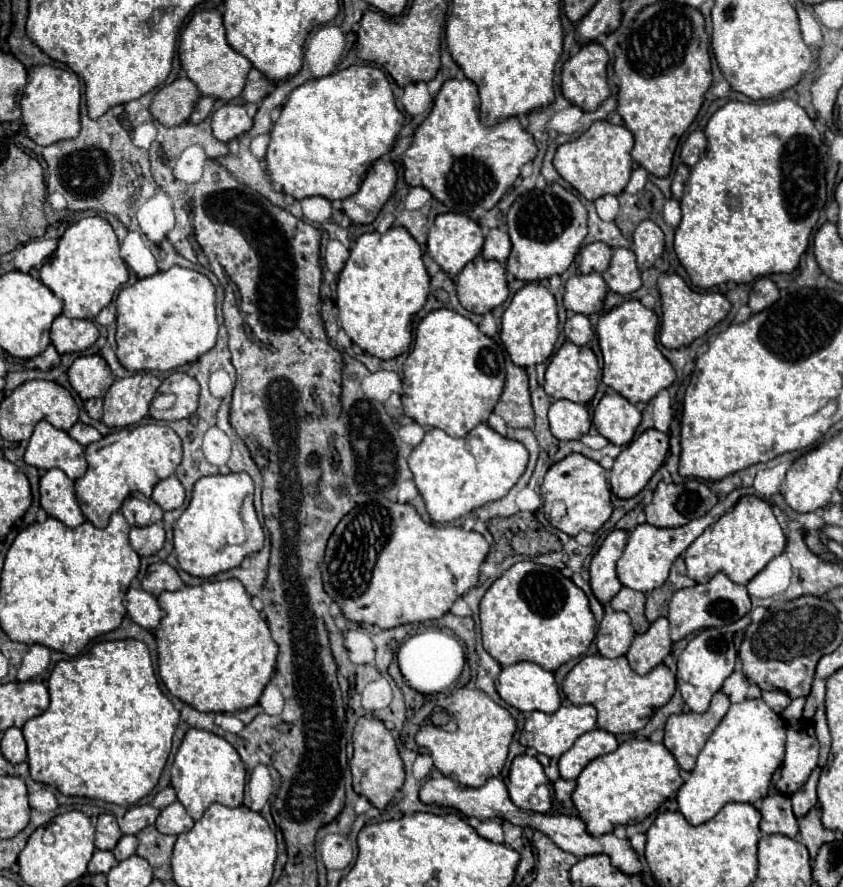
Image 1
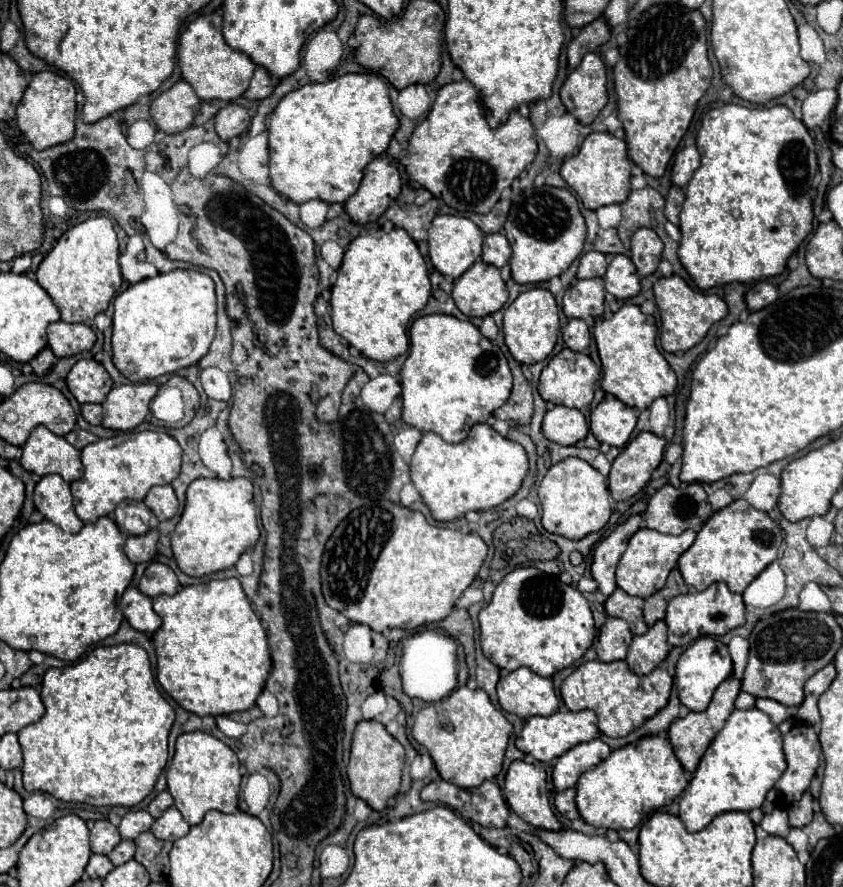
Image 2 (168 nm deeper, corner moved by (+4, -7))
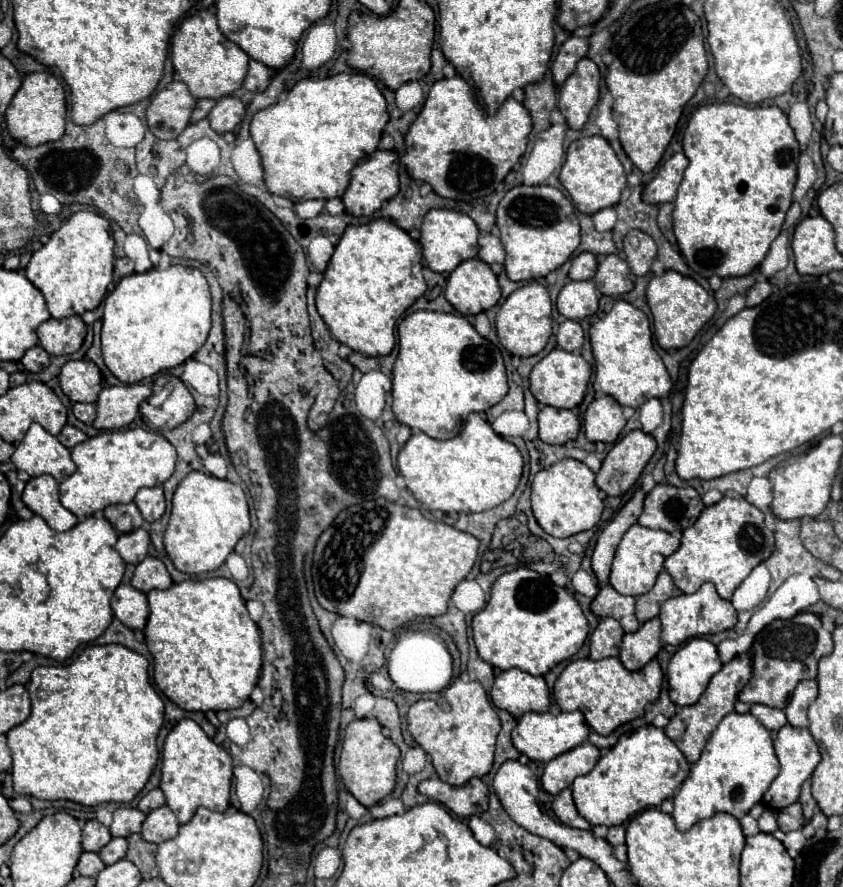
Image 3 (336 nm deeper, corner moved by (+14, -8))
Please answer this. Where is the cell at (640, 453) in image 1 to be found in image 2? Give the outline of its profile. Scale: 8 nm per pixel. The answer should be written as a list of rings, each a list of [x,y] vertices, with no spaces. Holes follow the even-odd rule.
[[[640,433],[614,459],[608,475],[608,489],[614,501],[634,497],[660,465],[666,441],[654,433]]]

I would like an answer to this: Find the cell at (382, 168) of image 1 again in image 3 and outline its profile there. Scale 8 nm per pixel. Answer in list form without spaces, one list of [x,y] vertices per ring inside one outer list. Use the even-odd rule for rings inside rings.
[[[376,150],[370,156],[366,156],[364,160],[360,160],[356,164],[356,168],[352,168],[352,180],[350,186],[346,188],[342,202],[346,206],[346,212],[352,216],[370,216],[374,214],[382,202],[390,200],[392,196],[398,194],[400,190],[400,180],[398,180],[398,156],[394,150]]]

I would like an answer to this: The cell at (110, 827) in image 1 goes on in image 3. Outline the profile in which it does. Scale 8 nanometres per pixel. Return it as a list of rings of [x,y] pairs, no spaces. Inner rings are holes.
[[[90,820],[86,822],[84,830],[82,830],[82,848],[86,852],[98,852],[100,848],[104,848],[108,842],[112,840],[110,830],[100,824],[98,820]]]

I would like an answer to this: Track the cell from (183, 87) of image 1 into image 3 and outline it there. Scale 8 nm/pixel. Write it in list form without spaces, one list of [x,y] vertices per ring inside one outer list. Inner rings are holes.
[[[182,80],[170,82],[150,102],[146,110],[148,126],[156,138],[178,138],[190,124],[190,114],[196,106],[196,98],[188,92]]]

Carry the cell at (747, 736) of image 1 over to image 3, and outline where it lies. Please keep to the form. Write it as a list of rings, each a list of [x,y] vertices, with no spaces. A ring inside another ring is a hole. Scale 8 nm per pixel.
[[[732,712],[724,716],[702,750],[702,756],[692,764],[688,778],[674,796],[672,816],[676,820],[676,828],[688,830],[696,822],[718,812],[742,818],[762,800],[768,784],[776,778],[776,772],[780,772],[780,764],[774,754],[770,732],[752,714]]]

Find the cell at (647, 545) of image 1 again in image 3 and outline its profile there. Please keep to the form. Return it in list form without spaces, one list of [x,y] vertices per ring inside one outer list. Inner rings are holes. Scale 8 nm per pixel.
[[[634,524],[622,536],[622,542],[618,544],[618,550],[616,550],[616,556],[614,556],[614,562],[612,562],[612,572],[610,572],[610,584],[620,594],[642,596],[644,592],[648,592],[654,586],[656,576],[664,568],[666,556],[676,552],[678,546],[680,546],[678,536],[668,534],[664,530],[652,530],[652,528],[644,528],[640,524]]]

